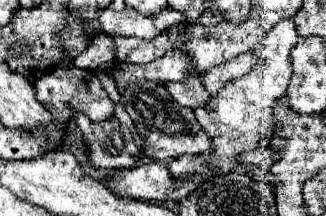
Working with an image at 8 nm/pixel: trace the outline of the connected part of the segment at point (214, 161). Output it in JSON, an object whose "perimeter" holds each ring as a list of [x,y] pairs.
{"perimeter":[[[283,18],[279,24],[273,26],[273,30],[265,36],[265,40],[253,50],[257,58],[257,76],[247,80],[243,76],[241,80],[227,82],[217,96],[211,96],[209,102],[195,108],[195,116],[205,126],[205,132],[213,138],[213,150],[205,154],[205,158],[175,158],[167,170],[173,180],[183,182],[191,180],[201,168],[211,170],[213,174],[229,174],[233,168],[239,166],[237,158],[243,152],[255,150],[255,148],[267,148],[271,134],[273,134],[273,106],[277,104],[277,98],[281,98],[287,90],[289,78],[291,78],[291,60],[289,52],[297,44],[299,34],[293,18]]]}

